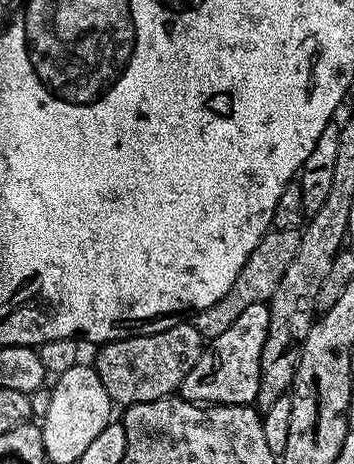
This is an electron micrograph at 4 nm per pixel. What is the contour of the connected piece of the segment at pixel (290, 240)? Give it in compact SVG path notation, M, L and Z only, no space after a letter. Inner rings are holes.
M268 230L267 234L263 236L263 240L257 245L257 249L253 249L253 253L249 253L249 257L245 261L241 273L237 273L237 281L233 281L229 293L225 293L225 297L221 297L221 301L209 305L209 309L198 312L194 316L195 327L203 335L204 340L210 341L221 337L221 333L225 333L225 329L229 329L229 325L233 325L233 321L237 321L237 317L241 317L241 312L249 309L249 305L267 303L270 300L277 285L281 285L281 277L284 275L285 269L289 269L289 261L293 261L293 257L297 257L299 237L298 230Z

